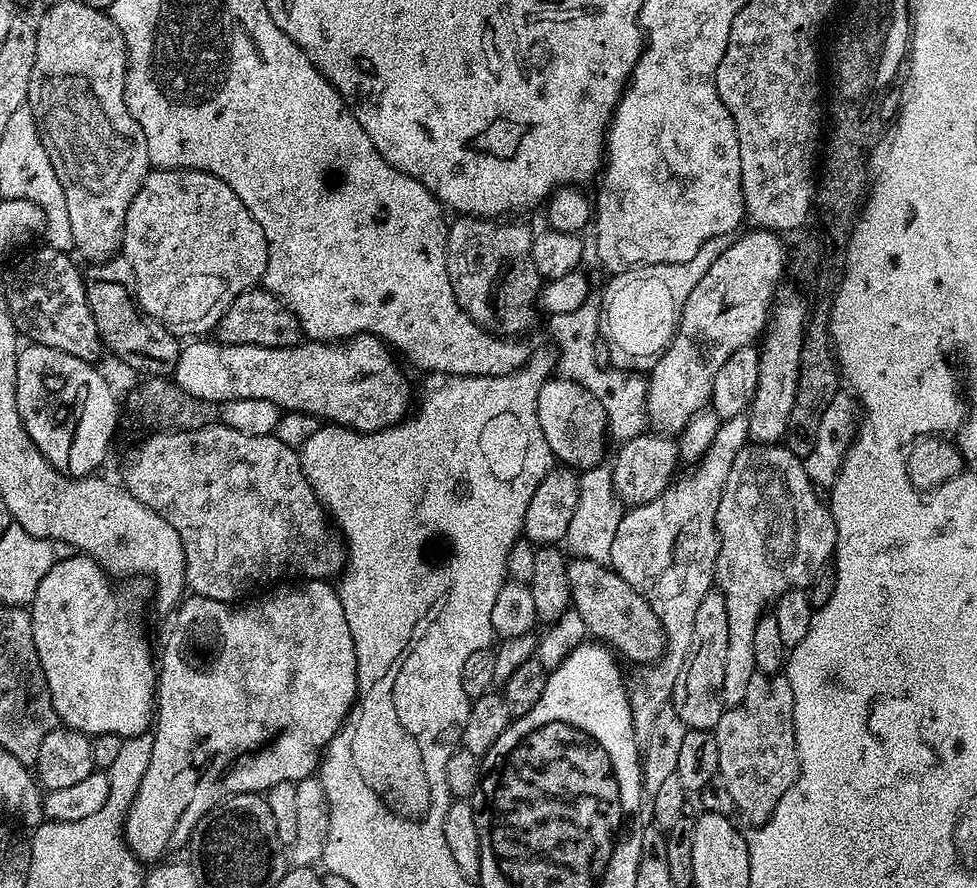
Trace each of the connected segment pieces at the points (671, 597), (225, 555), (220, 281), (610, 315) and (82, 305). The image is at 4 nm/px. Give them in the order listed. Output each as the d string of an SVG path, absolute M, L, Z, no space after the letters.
M747 415L724 420L716 432L715 442L712 443L707 454L700 457L693 467L697 468L689 476L681 475L679 479L669 484L667 490L658 498L654 498L654 502L629 507L618 522L607 563L613 572L617 572L626 582L630 582L630 586L634 586L634 590L638 590L638 594L642 594L646 602L650 602L666 634L664 655L653 664L637 667L636 677L633 680L631 677L626 684L637 741L648 741L650 730L653 729L658 714L663 708L669 707L674 682L684 665L684 656L690 650L690 638L694 638L694 614L698 614L698 605L701 604L702 598L706 598L706 594L713 591L716 559L720 549L720 535L716 529L718 502L722 502L722 490L726 486L726 478L730 478L730 468L734 466L734 458L748 443Z
M223 426L197 428L191 432L156 430L151 435L152 437L149 440L141 442L136 457L129 462L128 469L124 472L122 484L123 487L134 494L134 498L138 498L138 502L142 502L142 506L150 506L150 510L154 510L162 518L166 518L166 522L170 522L170 526L174 526L174 530L178 530L178 534L182 538L182 550L184 551L184 582L189 593L214 598L215 600L236 602L249 594L255 593L257 591L255 588L259 584L268 584L271 580L282 579L283 576L296 578L303 574L308 578L332 578L332 575L335 577L345 567L345 545L339 535L336 535L337 537L332 536L333 529L326 519L324 506L314 494L314 490L300 465L299 451L295 447L291 448L290 445L283 444L278 438L279 435L247 436L246 434L238 434L238 430L230 430Z
M162 168L149 171L138 194L134 194L134 202L130 202L130 210L126 210L122 255L134 270L136 300L141 312L164 324L178 338L204 338L230 310L230 302L238 294L263 281L268 243L254 214L242 206L242 198L222 178L209 172Z
M723 239L711 240L690 258L690 262L681 264L641 264L639 268L629 268L627 272L617 272L604 288L602 311L600 313L600 334L606 342L609 352L609 361L613 369L624 374L648 374L662 358L662 354L670 346L680 325L680 315L684 309L686 298L690 298L690 290L702 282L702 274L710 270L712 263L720 257L726 247Z
M47 246L34 249L9 270L2 294L17 333L24 335L25 332L31 343L54 346L54 350L74 354L88 364L96 364L100 348L102 352L102 341L86 298L84 272L76 269L77 261L72 261L72 258L69 253Z

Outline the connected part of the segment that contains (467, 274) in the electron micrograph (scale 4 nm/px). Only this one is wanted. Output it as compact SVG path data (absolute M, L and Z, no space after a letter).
M460 214L455 219L448 225L448 273L458 306L462 306L464 313L485 332L503 334L508 338L524 334L520 332L526 331L536 320L538 297L542 292L542 278L532 257L533 237L500 236L497 221L492 218Z

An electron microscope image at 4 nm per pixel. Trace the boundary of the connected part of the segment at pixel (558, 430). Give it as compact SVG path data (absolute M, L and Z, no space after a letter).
M553 375L538 394L536 413L538 427L544 431L546 446L552 448L553 457L558 458L564 466L574 466L577 473L588 472L600 460L600 440L610 436L608 412L600 407L595 390L584 392L583 383L569 382L565 376Z

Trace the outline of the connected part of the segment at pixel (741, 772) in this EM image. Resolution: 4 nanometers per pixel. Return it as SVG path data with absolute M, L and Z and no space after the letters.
M757 674L750 678L750 686L746 686L746 698L742 698L740 704L733 704L721 711L720 721L714 731L718 742L719 783L724 783L733 806L749 820L749 825L765 824L770 814L774 814L774 806L782 802L782 794L794 786L800 773L798 746L794 738L794 694L790 690L787 676Z

